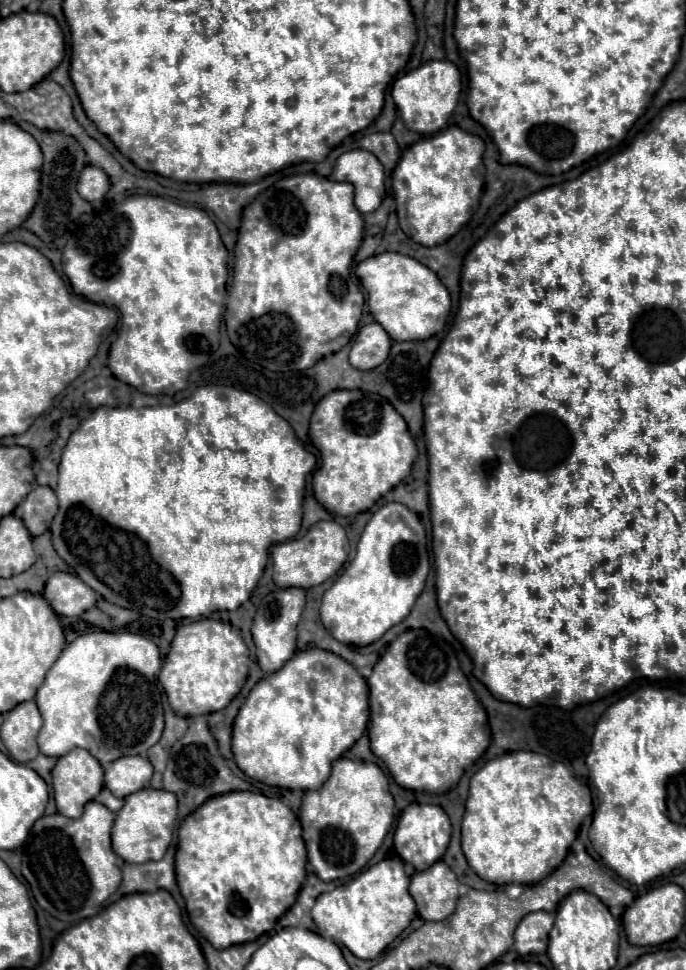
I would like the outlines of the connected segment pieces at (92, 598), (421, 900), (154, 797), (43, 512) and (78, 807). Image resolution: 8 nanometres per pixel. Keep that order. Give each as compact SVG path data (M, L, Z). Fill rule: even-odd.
M53 573L43 597L51 603L53 611L63 617L79 617L99 601L99 595L89 585L83 585L75 573Z
M437 861L411 877L409 893L417 903L417 913L425 921L443 921L455 911L459 881L449 865Z
M141 789L139 793L131 793L125 797L123 809L115 817L115 825L111 831L113 851L127 863L145 863L153 859L161 859L173 839L177 823L177 797L169 791L157 789Z
M35 485L33 491L27 495L25 505L21 503L15 513L23 519L33 537L43 535L45 531L49 531L51 521L57 513L57 495L51 487Z
M71 749L59 757L51 773L57 811L65 817L81 817L85 803L103 789L103 769L85 749Z

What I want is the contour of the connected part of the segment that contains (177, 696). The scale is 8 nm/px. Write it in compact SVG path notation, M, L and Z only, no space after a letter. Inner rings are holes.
M199 619L181 625L165 657L159 681L171 709L181 717L197 717L219 711L241 691L249 673L249 649L241 631L221 619Z

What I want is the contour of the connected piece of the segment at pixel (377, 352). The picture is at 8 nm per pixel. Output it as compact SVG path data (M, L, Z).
M379 323L363 325L351 347L349 363L361 371L375 369L387 359L389 347L391 347L391 339Z

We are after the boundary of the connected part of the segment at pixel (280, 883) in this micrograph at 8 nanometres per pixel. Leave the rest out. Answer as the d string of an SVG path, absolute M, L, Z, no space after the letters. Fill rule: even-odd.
M231 791L211 797L181 823L175 855L177 883L185 897L193 927L215 949L255 941L261 933L271 931L285 911L293 907L305 881L307 865L307 851L301 833L299 819L287 805L279 799L269 799L251 791Z

